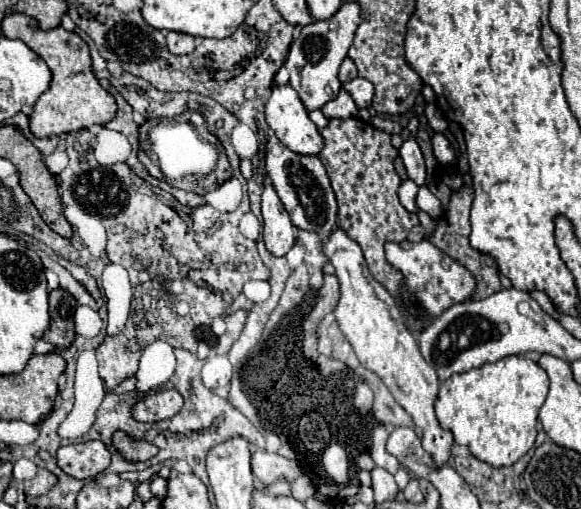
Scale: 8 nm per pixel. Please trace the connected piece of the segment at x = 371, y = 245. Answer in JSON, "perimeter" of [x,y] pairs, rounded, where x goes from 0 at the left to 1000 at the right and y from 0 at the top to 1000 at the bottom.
{"perimeter":[[[601,230],[601,234],[570,234],[566,246],[552,253],[552,269],[556,269],[556,293],[549,297],[546,308],[559,324],[563,344],[570,352],[570,367],[580,387],[583,442],[601,458],[604,470],[611,470],[621,481],[639,540],[680,587],[701,583],[701,576],[694,576],[687,564],[690,536],[680,532],[663,509],[659,477],[694,473],[704,450],[721,442],[721,430],[687,399],[683,371],[690,363],[690,352],[676,328],[676,312],[683,308],[687,297],[673,289],[670,281],[673,265],[639,250],[618,230]]]}

